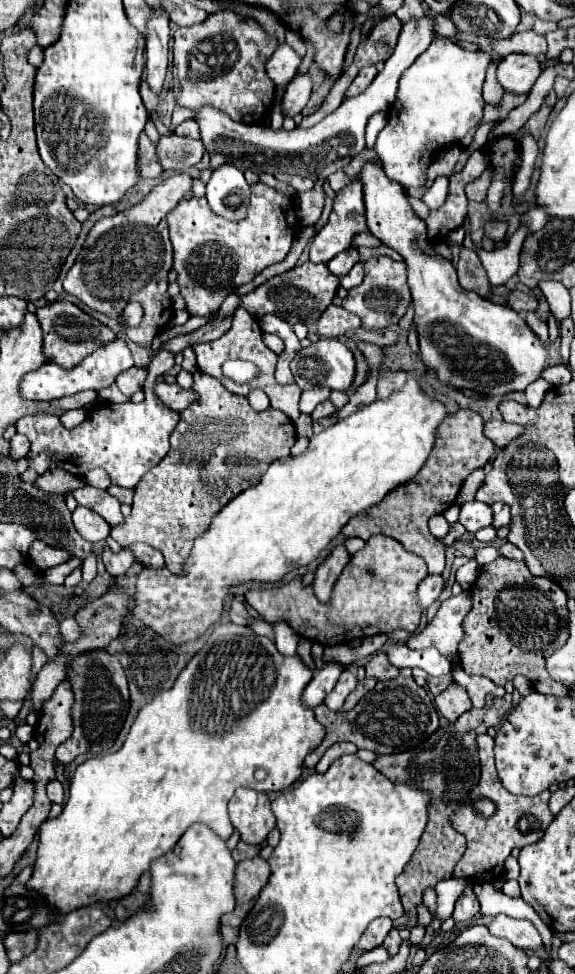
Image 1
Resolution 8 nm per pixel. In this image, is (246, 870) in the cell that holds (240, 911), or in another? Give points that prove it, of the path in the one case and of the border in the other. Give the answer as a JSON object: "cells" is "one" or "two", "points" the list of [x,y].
{"cells":"one","points":[[249,891]]}

